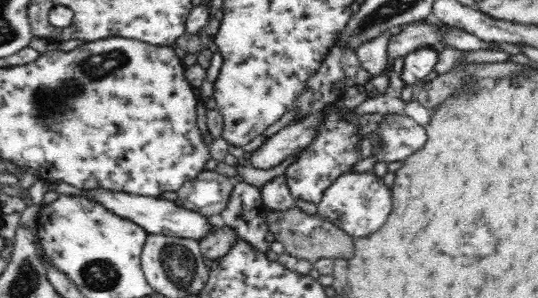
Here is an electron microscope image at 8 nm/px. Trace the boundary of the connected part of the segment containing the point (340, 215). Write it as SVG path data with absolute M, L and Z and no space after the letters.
M351 172L339 176L317 204L321 218L331 221L354 240L375 234L385 222L393 208L392 188L385 184L383 177L375 172Z

